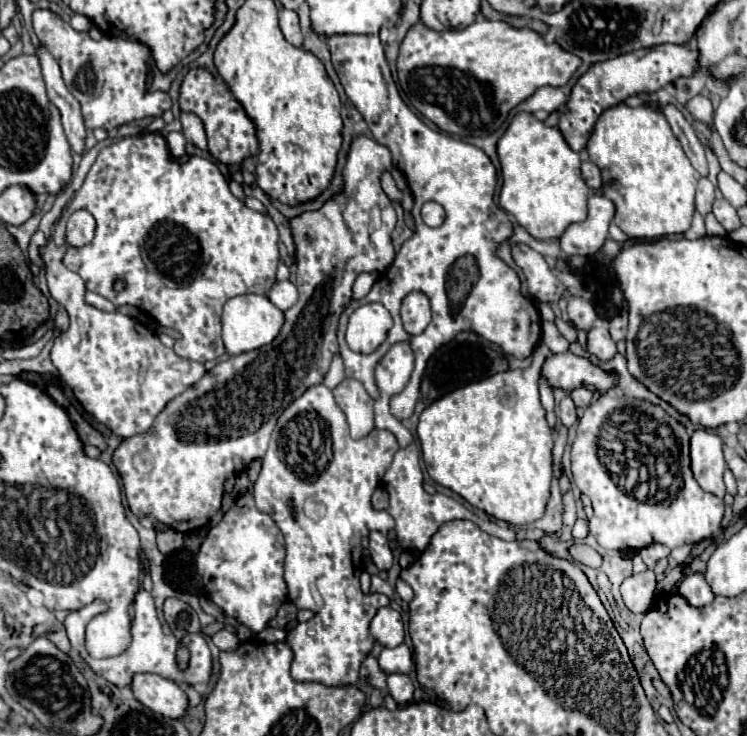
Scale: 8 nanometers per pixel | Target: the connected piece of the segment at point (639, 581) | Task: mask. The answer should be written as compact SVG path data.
M651 569L627 577L621 585L623 603L627 605L627 609L631 609L633 613L647 613L655 597L655 585L655 573Z

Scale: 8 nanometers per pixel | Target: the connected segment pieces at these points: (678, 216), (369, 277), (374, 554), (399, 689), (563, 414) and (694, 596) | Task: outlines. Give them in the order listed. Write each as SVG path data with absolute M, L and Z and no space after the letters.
M625 103L609 107L589 137L587 159L601 169L603 195L615 203L613 221L627 237L657 239L689 229L699 173L691 167L665 115L651 107L629 107Z
M361 273L353 283L353 299L363 299L373 287L375 279L377 279L377 273Z
M371 531L369 533L369 553L371 553L371 559L373 563L381 569L381 571L387 571L393 563L393 553L389 549L389 543L387 543L387 537L379 531Z
M389 675L387 689L391 697L397 701L397 705L407 705L413 699L413 681L409 679L409 675Z
M565 397L563 401L561 401L561 405L559 405L559 419L561 419L561 423L569 429L575 421L577 421L577 413L575 413L575 405L573 405L573 401L569 399L569 397Z
M689 575L679 585L679 595L687 599L691 607L705 607L713 601L713 591L709 591L709 585L705 583L703 575Z

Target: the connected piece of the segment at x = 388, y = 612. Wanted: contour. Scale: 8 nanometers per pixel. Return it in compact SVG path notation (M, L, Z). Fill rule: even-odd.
M381 607L381 611L377 611L377 615L371 621L371 635L383 647L401 645L405 639L405 627L403 627L401 615L391 607Z

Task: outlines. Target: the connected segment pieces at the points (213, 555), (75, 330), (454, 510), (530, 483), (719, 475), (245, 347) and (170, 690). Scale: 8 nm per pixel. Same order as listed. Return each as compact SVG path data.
M243 495L223 515L221 523L209 529L197 555L197 573L203 577L203 583L211 601L217 607L221 607L227 617L237 619L241 625L245 625L253 633L261 633L269 625L269 621L275 617L279 605L285 601L283 559L285 559L285 541L279 527L273 523L273 519L269 519L269 515L257 511L251 495Z
M49 241L45 247L41 247L41 255L47 265L49 291L53 299L61 307L65 307L71 317L69 329L63 331L59 337L55 337L55 343L51 347L51 361L57 367L59 375L63 377L61 381L73 391L73 395L89 415L93 415L99 423L103 423L107 429L111 429L111 433L119 435L121 439L129 439L133 435L149 431L153 419L163 411L163 407L207 373L205 367L197 361L189 363L181 357L175 357L171 351L165 349L161 353L157 349L161 345L159 339L138 320L121 313L105 313L87 305L83 279L61 263L65 255L65 247L53 247L53 241Z
M413 443L405 449L399 449L393 457L393 463L389 465L389 469L383 475L383 485L389 493L389 515L395 519L395 533L397 533L397 541L403 549L419 549L423 551L431 537L437 533L437 529L443 523L449 521L457 521L457 519L467 519L473 521L475 525L479 525L483 531L499 535L499 537L507 537L507 533L503 529L499 529L495 523L491 521L483 521L477 515L473 515L471 511L467 511L461 503L457 503L453 497L447 495L429 495L423 489L423 473L419 463L419 447Z
M539 343L533 353L533 363L527 369L509 369L461 387L431 403L419 417L417 437L423 449L427 471L433 481L449 487L473 507L499 521L507 521L509 525L525 525L541 519L545 515L545 505L549 499L549 487L553 479L553 437L539 399L539 377L547 355L549 349Z
M697 429L691 435L691 469L703 491L717 497L725 495L723 443L715 431Z
M239 295L225 303L221 323L225 351L229 355L239 355L271 343L283 327L283 311L277 309L265 295Z
M141 673L133 677L131 683L133 697L141 701L145 707L149 707L153 713L159 713L169 719L183 719L189 707L189 699L185 691L159 675L153 673Z

